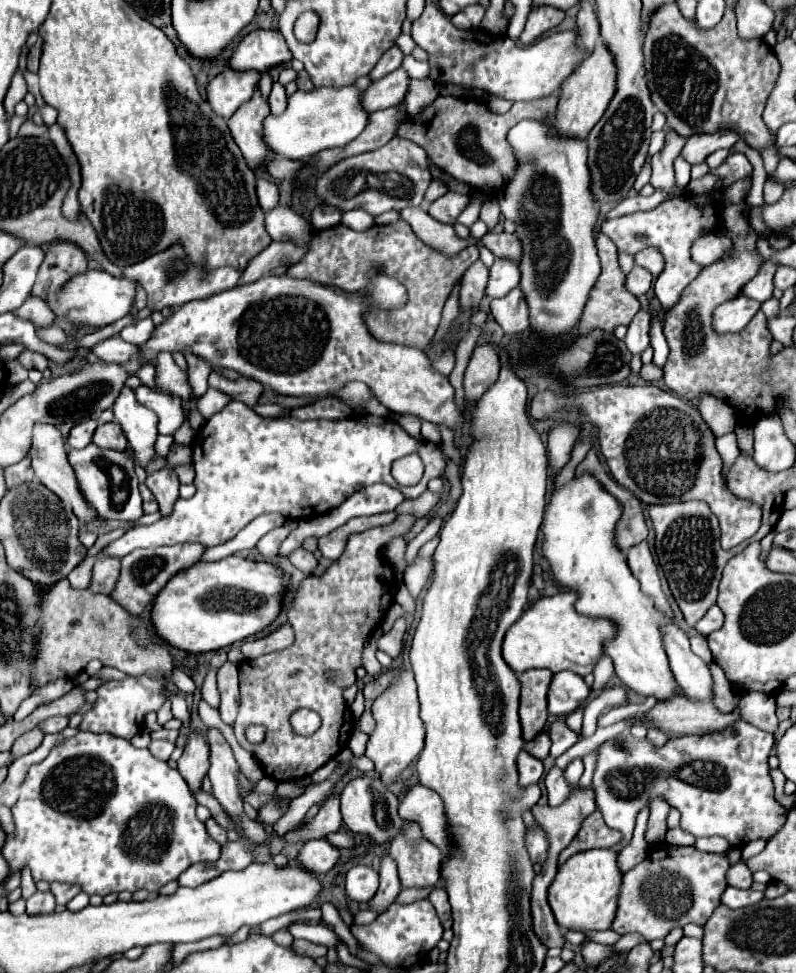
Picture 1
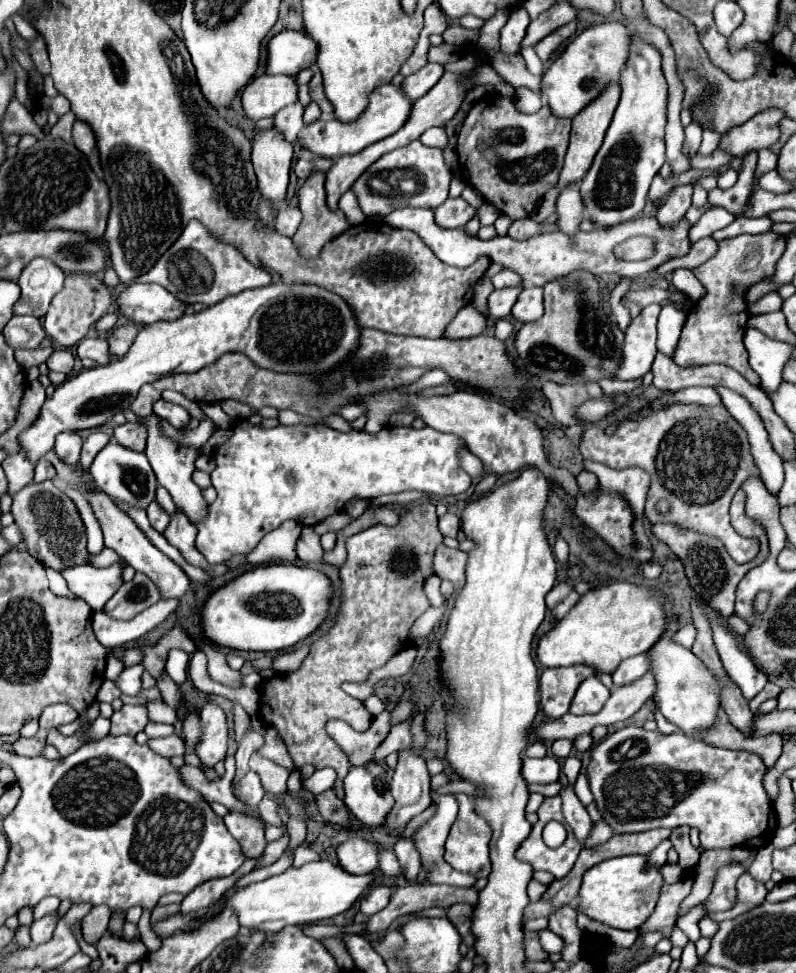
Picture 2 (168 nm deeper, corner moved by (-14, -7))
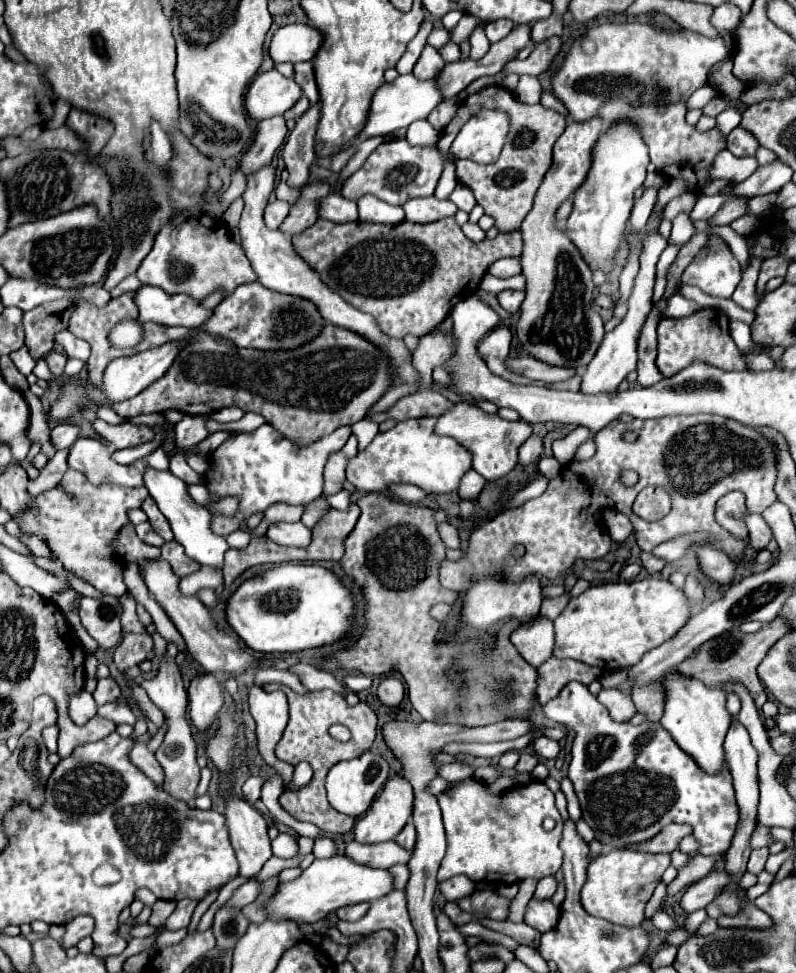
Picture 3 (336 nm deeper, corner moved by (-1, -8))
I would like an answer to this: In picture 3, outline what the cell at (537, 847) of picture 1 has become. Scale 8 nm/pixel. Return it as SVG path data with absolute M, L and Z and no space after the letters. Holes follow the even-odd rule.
M465 780L449 794L441 794L439 806L447 832L447 854L439 866L439 882L465 874L471 880L485 880L489 884L515 884L525 878L541 880L553 876L561 868L561 816L555 808L553 792L543 782L531 780L495 798L481 782ZM545 818L557 822L551 832L541 828Z

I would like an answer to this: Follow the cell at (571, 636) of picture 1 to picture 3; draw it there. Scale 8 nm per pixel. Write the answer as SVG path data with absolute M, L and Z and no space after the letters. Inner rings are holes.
M645 578L645 580L631 580L631 582L607 582L587 588L581 596L571 598L567 608L555 620L555 658L571 658L585 662L589 666L607 668L611 660L611 668L627 666L631 668L641 660L641 656L665 640L669 640L685 622L689 620L689 600L683 596L667 580Z

